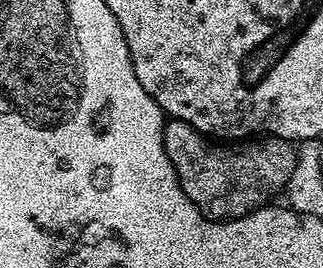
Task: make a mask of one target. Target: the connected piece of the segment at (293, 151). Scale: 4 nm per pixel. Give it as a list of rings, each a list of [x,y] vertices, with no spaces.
[[[178,119],[166,122],[163,145],[183,193],[214,221],[238,219],[254,207],[266,206],[272,195],[280,196],[295,168],[298,150],[290,140],[272,137],[240,145],[222,145]]]

